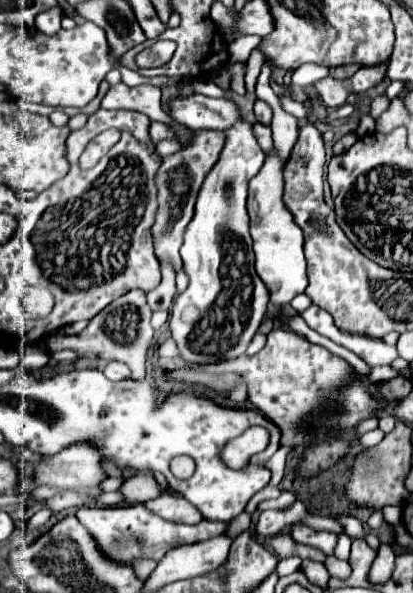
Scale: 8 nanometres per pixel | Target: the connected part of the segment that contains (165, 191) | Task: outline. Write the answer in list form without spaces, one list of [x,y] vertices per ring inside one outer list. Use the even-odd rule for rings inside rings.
[[[197,131],[193,145],[183,147],[181,153],[165,157],[163,165],[157,171],[157,189],[159,189],[159,209],[153,223],[153,241],[155,241],[155,255],[159,261],[173,261],[175,269],[181,269],[179,247],[183,245],[185,229],[191,221],[195,199],[199,187],[211,167],[217,163],[225,143],[225,133],[221,131]]]

